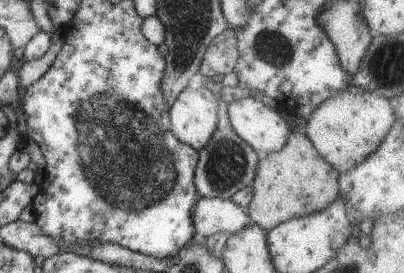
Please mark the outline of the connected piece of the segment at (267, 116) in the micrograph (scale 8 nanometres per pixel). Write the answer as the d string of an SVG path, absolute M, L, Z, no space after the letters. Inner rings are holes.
M243 97L228 104L227 114L241 140L260 155L280 151L292 131L280 110L253 97Z

